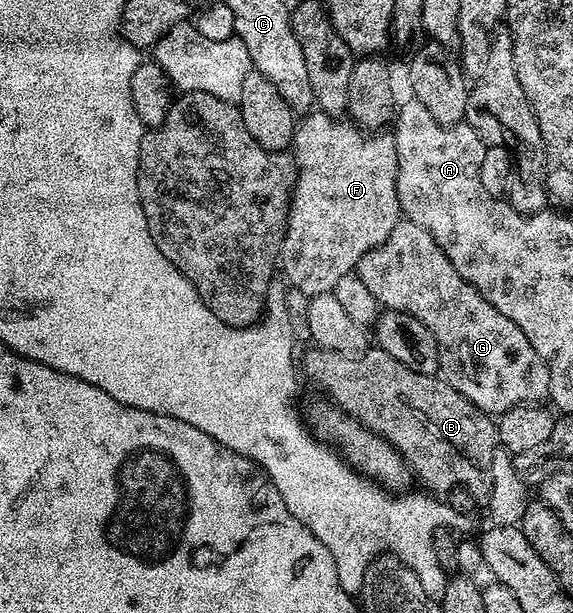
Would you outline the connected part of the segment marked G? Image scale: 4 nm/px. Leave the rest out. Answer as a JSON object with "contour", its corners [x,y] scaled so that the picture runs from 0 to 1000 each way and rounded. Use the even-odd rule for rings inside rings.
{"contour":[[[696,359],[672,396],[632,418],[621,444],[628,455],[635,455],[642,475],[656,481],[667,504],[716,511],[754,540],[764,568],[770,613],[831,664],[857,677],[874,677],[902,661],[930,661],[958,649],[956,599],[949,586],[935,579],[935,566],[921,560],[921,546],[914,546],[887,514],[873,514],[873,507],[866,507],[866,501],[859,501],[859,494],[824,468],[824,462],[806,454],[803,442],[782,429],[782,416],[768,409],[766,398],[731,365]]]}

